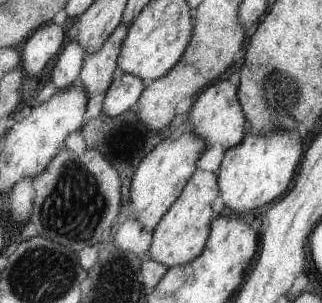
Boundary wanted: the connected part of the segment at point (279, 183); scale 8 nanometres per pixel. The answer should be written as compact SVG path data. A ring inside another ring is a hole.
M296 130L270 131L265 135L253 135L246 131L242 142L224 151L223 159L218 169L220 187L220 206L227 206L234 213L250 212L268 202L275 202L286 195L294 176L297 175L300 160L304 152L302 136Z

